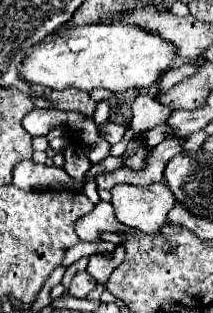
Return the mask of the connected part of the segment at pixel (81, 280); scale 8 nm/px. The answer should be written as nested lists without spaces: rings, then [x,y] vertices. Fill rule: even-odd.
[[[78,271],[72,279],[68,293],[74,297],[86,297],[92,289],[96,289],[96,285],[98,285],[98,281],[88,271]]]

